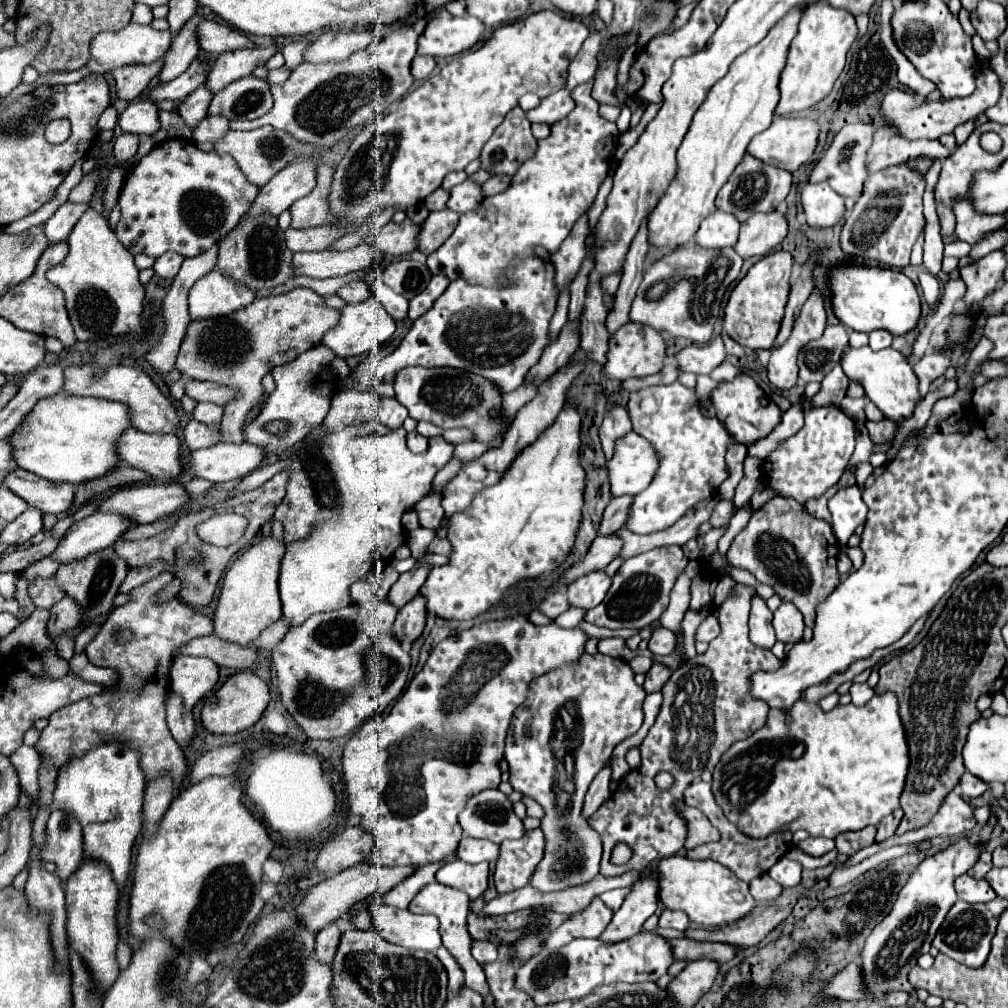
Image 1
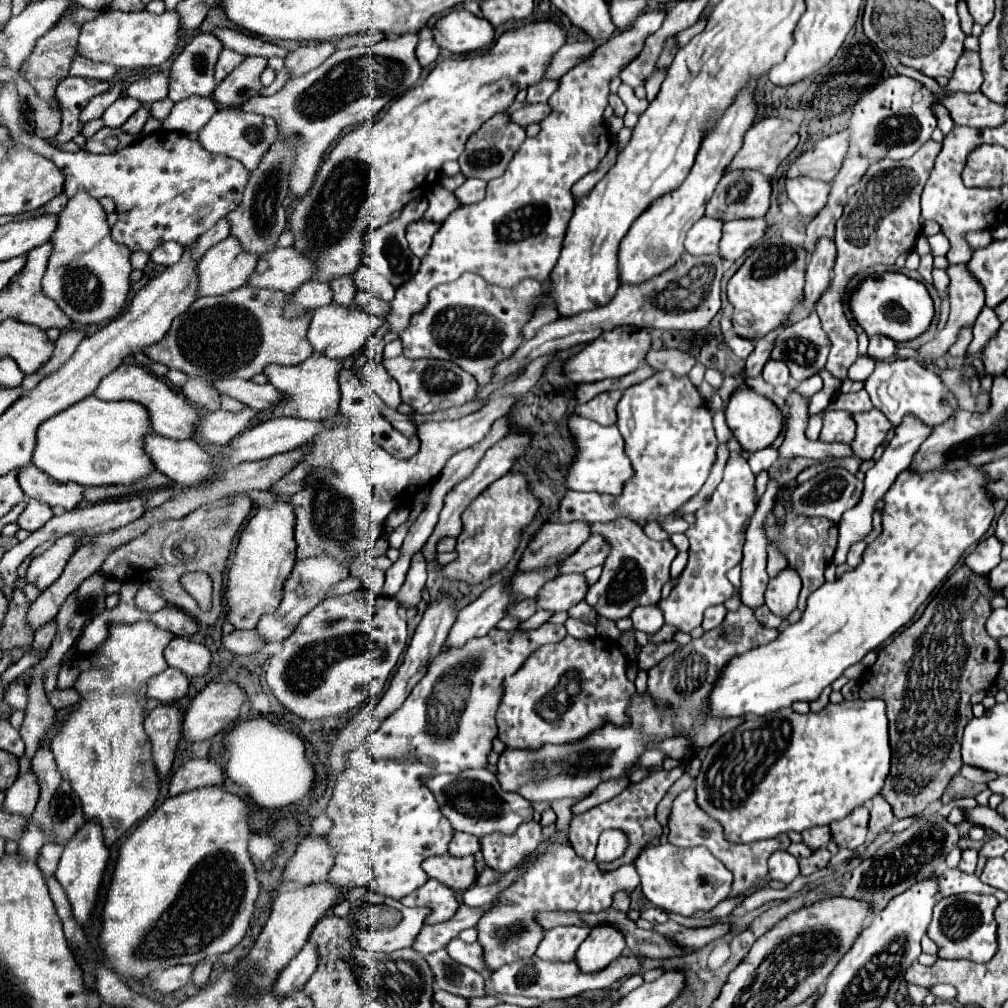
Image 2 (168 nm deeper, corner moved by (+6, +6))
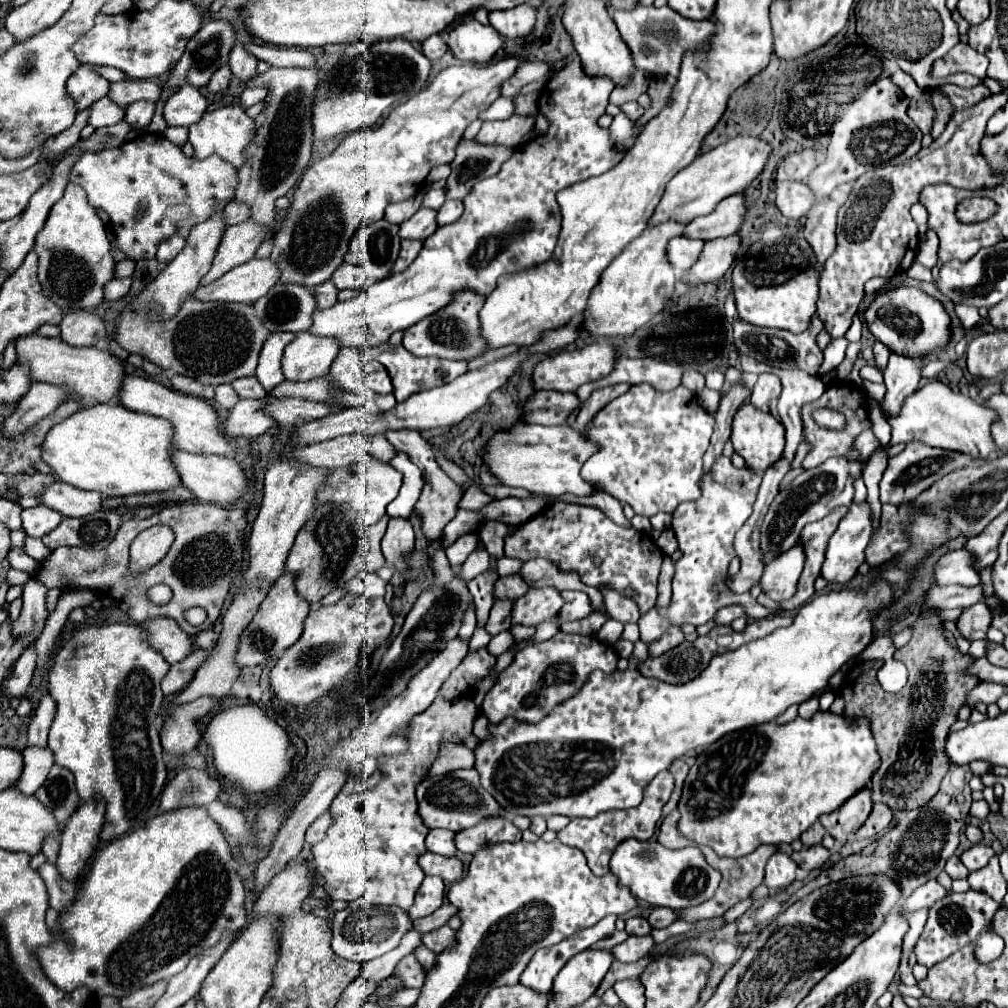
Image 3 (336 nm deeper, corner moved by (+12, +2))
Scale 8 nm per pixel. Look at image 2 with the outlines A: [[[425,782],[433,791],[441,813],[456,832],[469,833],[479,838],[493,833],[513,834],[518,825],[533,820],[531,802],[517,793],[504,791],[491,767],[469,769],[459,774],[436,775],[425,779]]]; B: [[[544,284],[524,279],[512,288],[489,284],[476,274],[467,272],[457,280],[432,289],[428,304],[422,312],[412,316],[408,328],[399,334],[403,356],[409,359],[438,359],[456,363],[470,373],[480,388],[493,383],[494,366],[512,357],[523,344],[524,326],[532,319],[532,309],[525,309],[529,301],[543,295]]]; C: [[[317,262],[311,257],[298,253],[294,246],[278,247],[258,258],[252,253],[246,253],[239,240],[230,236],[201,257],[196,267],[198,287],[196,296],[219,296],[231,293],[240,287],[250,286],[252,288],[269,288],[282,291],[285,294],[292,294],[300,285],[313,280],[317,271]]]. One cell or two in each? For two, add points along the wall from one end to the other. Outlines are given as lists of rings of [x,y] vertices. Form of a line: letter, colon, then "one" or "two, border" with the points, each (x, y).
A: one
B: one
C: two, border (258, 258), (248, 278), (249, 285)

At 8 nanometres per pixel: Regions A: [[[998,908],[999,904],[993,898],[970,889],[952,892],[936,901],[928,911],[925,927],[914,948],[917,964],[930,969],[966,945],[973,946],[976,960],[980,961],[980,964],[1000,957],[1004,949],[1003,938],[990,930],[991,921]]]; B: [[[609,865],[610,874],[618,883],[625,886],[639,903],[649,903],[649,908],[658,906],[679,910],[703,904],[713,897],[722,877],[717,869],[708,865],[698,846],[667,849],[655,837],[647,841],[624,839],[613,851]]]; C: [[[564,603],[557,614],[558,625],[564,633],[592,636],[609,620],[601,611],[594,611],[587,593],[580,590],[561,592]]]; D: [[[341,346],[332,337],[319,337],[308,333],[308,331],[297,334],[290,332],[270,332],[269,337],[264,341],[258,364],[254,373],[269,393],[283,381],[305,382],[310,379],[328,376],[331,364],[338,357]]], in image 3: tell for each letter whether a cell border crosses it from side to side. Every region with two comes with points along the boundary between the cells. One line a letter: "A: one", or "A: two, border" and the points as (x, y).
A: one
B: one
C: two, border (594, 611), (579, 620), (565, 621), (560, 626)
D: two, border (294, 334), (283, 349), (280, 361), (282, 374), (286, 379)

